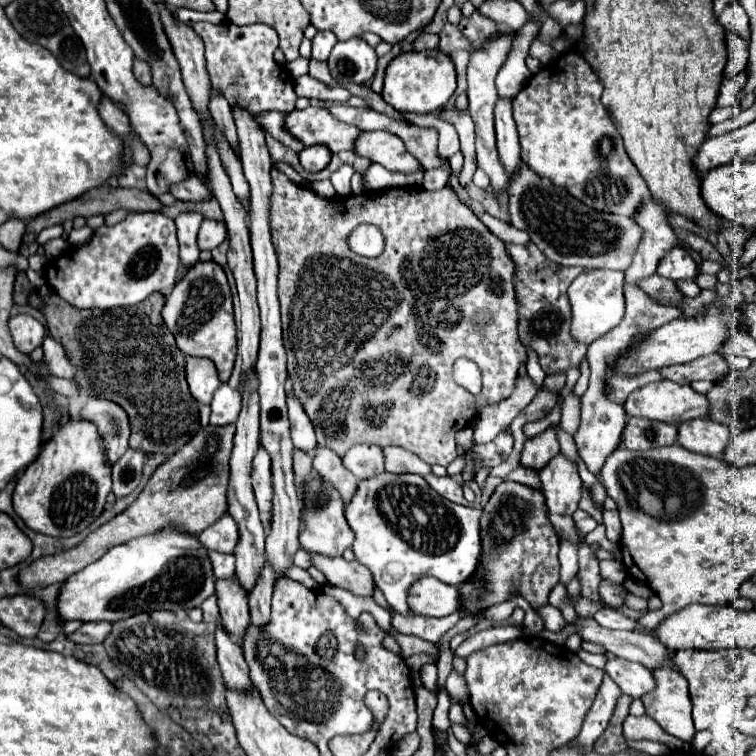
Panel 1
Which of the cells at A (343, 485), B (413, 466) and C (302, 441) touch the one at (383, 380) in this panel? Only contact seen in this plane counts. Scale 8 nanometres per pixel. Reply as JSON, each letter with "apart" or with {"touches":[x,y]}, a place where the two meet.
{"A":{"touches":[330,449]},"B":{"touches":[410,451]},"C":{"touches":[307,416]}}

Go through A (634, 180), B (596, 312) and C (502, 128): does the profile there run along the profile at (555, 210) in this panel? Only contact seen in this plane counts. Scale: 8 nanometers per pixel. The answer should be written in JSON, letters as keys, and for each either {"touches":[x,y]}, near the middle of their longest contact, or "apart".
{"A":{"touches":[572,194]},"B":{"touches":[604,268]},"C":{"touches":[516,170]}}

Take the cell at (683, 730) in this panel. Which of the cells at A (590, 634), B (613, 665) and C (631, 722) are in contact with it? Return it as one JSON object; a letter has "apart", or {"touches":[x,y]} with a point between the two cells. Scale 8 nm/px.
{"A":{"touches":[662,668]},"B":{"touches":[654,684]},"C":{"touches":[664,730]}}

